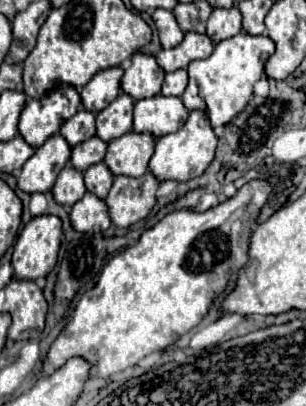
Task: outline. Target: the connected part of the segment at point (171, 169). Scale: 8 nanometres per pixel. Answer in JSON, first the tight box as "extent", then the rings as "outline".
{"extent":[149,110,217,180],"outline":[[[193,110],[187,118],[187,122],[173,134],[165,134],[155,144],[155,154],[149,162],[149,170],[157,180],[191,180],[205,172],[205,168],[215,158],[215,146],[217,136],[209,124],[209,118],[201,110]]]}

